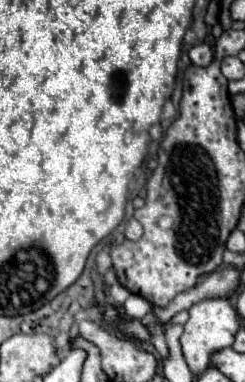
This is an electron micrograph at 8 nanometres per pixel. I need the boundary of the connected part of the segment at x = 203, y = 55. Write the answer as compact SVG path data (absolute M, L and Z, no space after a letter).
M196 43L190 49L190 59L194 65L210 65L212 63L212 49L206 43Z

